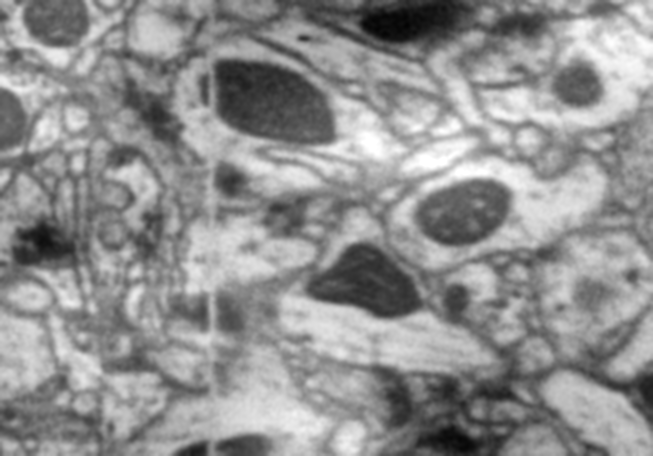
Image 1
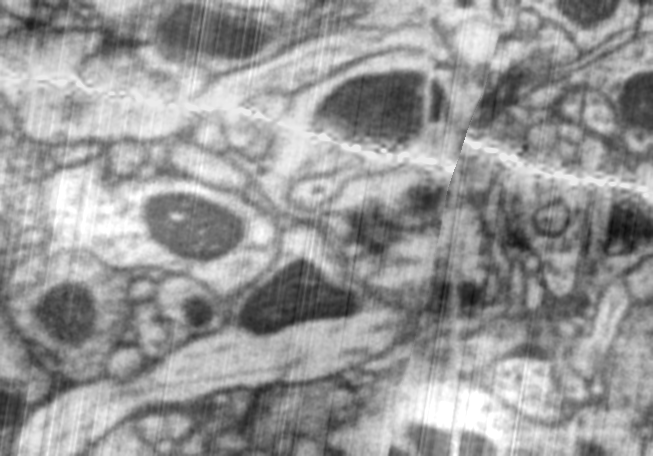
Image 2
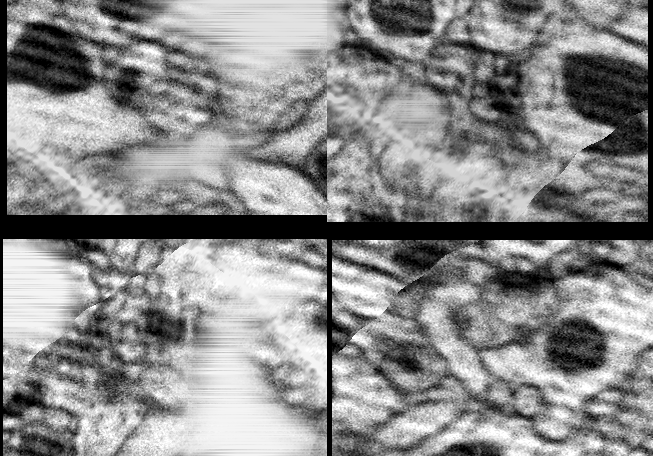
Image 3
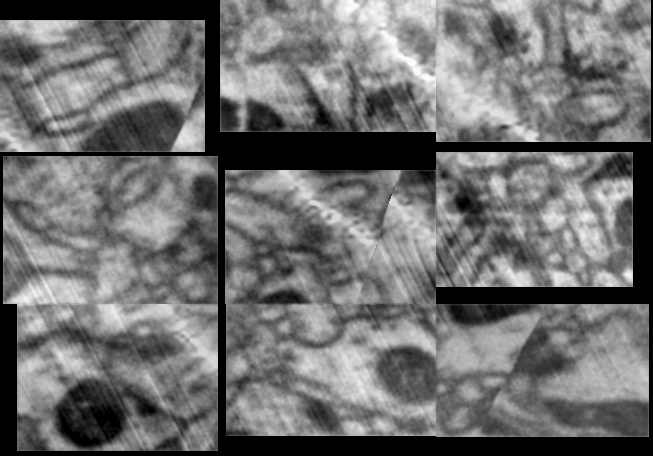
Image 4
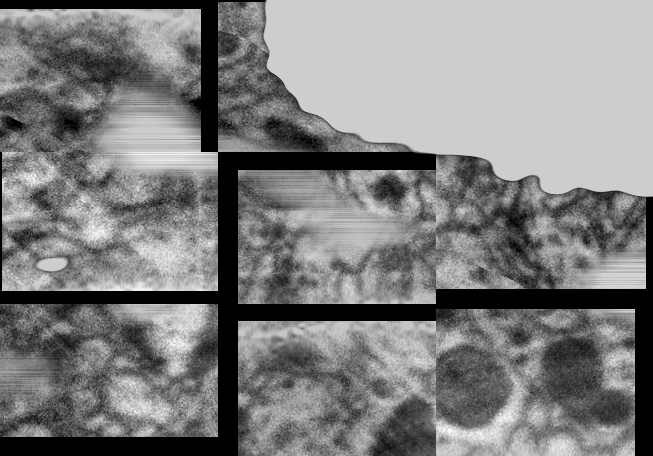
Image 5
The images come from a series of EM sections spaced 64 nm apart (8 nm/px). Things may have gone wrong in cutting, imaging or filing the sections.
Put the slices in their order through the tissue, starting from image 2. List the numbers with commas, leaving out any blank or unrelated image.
2, 1, 3, 4, 5

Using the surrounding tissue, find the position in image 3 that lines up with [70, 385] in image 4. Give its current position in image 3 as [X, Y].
[596, 316]

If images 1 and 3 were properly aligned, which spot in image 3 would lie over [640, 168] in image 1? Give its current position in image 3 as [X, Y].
[639, 427]

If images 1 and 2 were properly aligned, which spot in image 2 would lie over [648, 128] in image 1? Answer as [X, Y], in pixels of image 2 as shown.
[10, 144]

